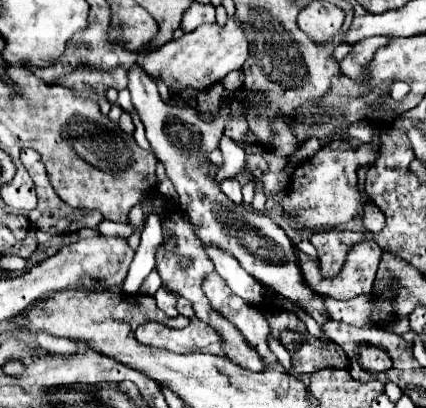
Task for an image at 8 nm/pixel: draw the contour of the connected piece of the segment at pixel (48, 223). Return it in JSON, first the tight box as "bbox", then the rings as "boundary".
{"bbox":[21,149,103,235],"boundary":[[[25,149],[23,155],[21,155],[21,161],[25,165],[25,169],[29,171],[33,183],[35,183],[35,191],[37,191],[37,199],[39,199],[39,205],[33,209],[33,211],[23,212],[27,216],[27,219],[39,229],[39,231],[45,231],[45,233],[51,233],[51,235],[65,235],[65,233],[75,233],[79,229],[97,229],[97,225],[103,221],[101,213],[97,211],[81,211],[81,209],[73,209],[69,205],[65,205],[65,201],[61,201],[53,189],[53,185],[49,183],[47,179],[47,173],[45,173],[45,167],[41,163],[41,159],[37,157],[35,151],[29,151]]]}

